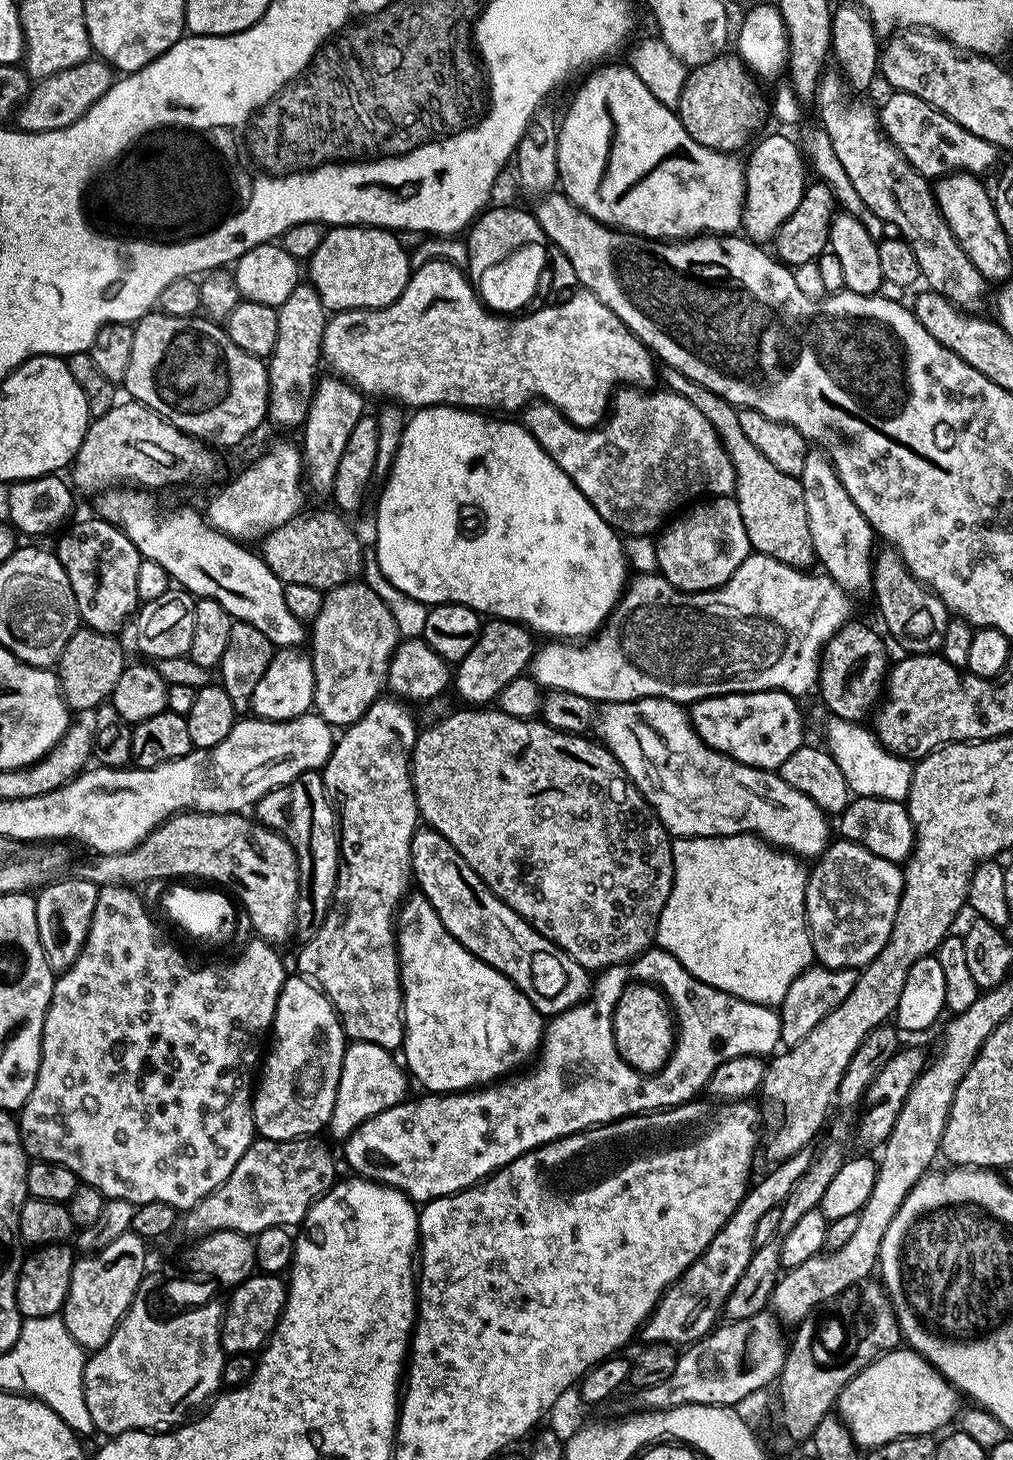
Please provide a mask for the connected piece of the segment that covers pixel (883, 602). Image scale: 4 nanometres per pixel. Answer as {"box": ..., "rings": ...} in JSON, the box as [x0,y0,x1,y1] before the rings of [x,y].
{"box":[871,546,950,656],"rings":[[[884,546],[875,553],[872,562],[871,593],[876,594],[876,608],[888,627],[887,635],[897,640],[905,653],[913,656],[931,656],[944,647],[944,635],[950,619],[948,607],[926,585],[914,578],[906,562],[895,548]]]}

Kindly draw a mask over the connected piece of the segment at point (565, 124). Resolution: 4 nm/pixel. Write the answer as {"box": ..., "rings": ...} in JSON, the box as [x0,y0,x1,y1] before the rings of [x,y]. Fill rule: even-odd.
{"box":[558,62,744,242],"rings":[[[608,62],[595,70],[589,71],[583,77],[584,85],[576,92],[576,97],[568,104],[568,113],[563,113],[558,127],[558,181],[559,187],[565,196],[574,202],[590,218],[608,224],[612,228],[619,228],[625,232],[634,232],[637,236],[646,236],[649,240],[662,240],[665,242],[679,242],[701,234],[732,234],[741,227],[744,218],[744,164],[736,161],[735,155],[727,152],[715,152],[690,138],[682,126],[679,115],[668,108],[654,94],[650,94],[650,86],[638,78],[631,66],[620,62]]]}

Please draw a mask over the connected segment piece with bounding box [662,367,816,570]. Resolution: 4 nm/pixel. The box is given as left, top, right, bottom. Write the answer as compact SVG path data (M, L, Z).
M665 367L662 372L671 391L677 392L690 406L695 406L701 414L706 414L710 426L716 428L724 449L732 459L736 476L734 499L740 508L742 522L748 534L750 547L759 555L778 558L801 570L809 569L815 563L812 536L808 526L808 513L804 492L799 477L782 473L743 433L739 425L738 411L730 402L726 402L714 390L706 390L694 378L686 378L682 370Z

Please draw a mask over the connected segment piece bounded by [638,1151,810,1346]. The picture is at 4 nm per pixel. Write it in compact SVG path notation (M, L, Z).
M807 1151L781 1159L777 1168L770 1169L757 1184L755 1181L749 1187L738 1210L726 1222L726 1226L718 1230L714 1242L706 1246L704 1253L680 1275L680 1279L664 1289L655 1310L639 1329L639 1339L644 1339L645 1345L689 1346L703 1339L717 1327L726 1298L730 1298L730 1290L738 1286L738 1278L742 1278L746 1266L750 1266L750 1258L754 1251L754 1230L758 1222L766 1214L766 1210L779 1208L788 1199L798 1178L802 1178L802 1174L808 1168L809 1159Z

